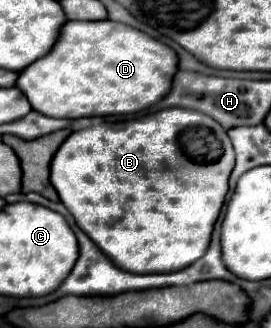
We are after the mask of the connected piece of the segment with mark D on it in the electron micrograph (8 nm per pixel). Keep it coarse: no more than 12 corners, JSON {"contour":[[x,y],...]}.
{"contour":[[110,19],[66,21],[16,87],[48,117],[144,111],[178,55]]}

